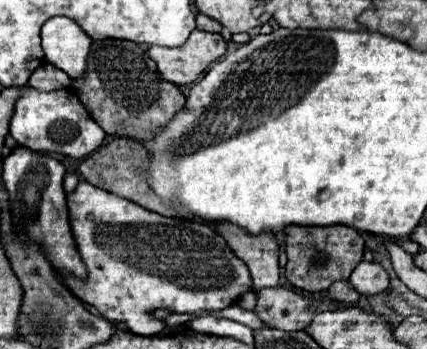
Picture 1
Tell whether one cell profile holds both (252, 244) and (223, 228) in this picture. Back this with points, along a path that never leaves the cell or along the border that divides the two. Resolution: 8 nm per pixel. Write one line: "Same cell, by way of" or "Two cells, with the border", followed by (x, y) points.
Same cell, by way of (237, 242)

